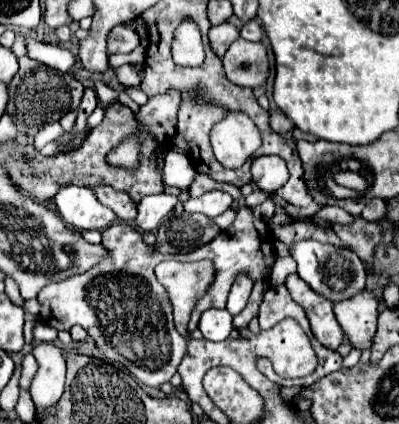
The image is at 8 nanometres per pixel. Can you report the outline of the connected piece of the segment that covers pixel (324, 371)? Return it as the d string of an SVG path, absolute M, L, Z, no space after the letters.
M317 340L315 342L315 350L317 350L318 366L312 376L309 376L309 380L301 380L301 386L309 386L313 382L317 382L319 378L323 378L342 367L343 358L335 351L321 346Z

